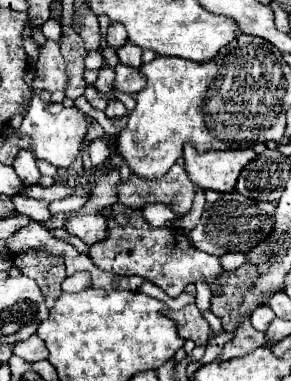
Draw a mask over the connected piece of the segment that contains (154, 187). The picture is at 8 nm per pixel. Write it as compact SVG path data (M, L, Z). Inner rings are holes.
M174 164L168 176L156 180L144 180L132 174L128 182L118 184L118 196L124 206L142 210L148 204L160 202L178 216L188 214L194 200L194 192L196 186L188 180L188 174L180 164Z

